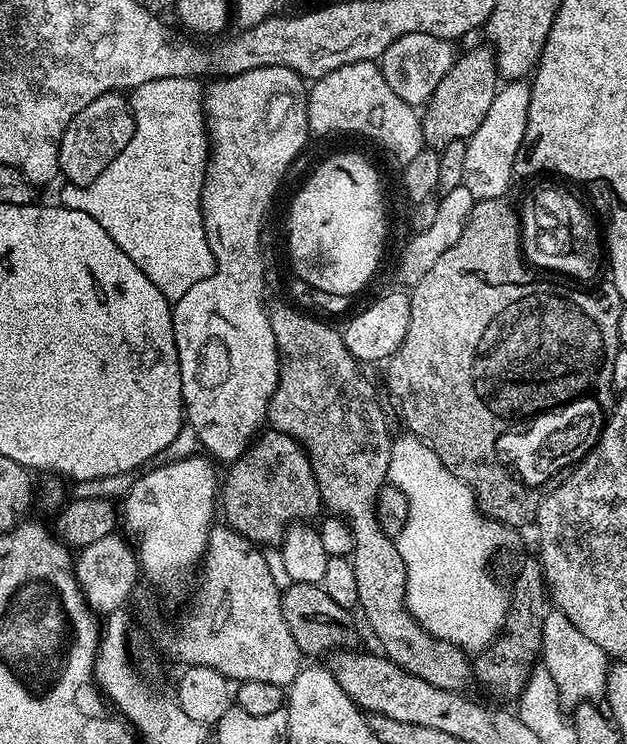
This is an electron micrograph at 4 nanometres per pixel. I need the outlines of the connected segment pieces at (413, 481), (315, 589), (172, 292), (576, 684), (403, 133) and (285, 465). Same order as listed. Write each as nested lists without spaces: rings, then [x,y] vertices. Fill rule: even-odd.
[[[411,434],[397,435],[390,450],[390,470],[387,483],[391,487],[402,490],[406,494],[406,502],[410,512],[406,518],[406,526],[400,535],[395,537],[398,554],[402,554],[402,562],[406,566],[406,598],[408,612],[430,635],[450,642],[469,654],[479,654],[489,647],[500,635],[504,627],[504,619],[508,613],[509,593],[500,584],[495,584],[488,577],[484,567],[488,559],[499,548],[504,548],[514,536],[513,529],[496,520],[489,520],[480,510],[476,495],[446,466],[442,466],[442,458],[434,454],[425,440]]]
[[[289,583],[280,593],[282,618],[286,618],[286,626],[294,642],[298,642],[298,650],[305,657],[335,653],[337,650],[348,650],[356,640],[356,628],[352,625],[349,609],[338,606],[338,602],[330,599],[330,594],[318,584]]]
[[[183,76],[151,80],[131,89],[134,134],[126,150],[94,182],[81,188],[65,183],[58,197],[63,207],[90,214],[169,302],[216,272],[200,205],[210,155],[200,84],[199,79]]]
[[[558,610],[549,611],[542,626],[542,666],[550,670],[550,678],[558,686],[560,700],[565,706],[575,706],[585,702],[596,702],[605,695],[608,687],[610,657],[598,646],[590,642],[574,622],[570,622]]]
[[[377,61],[350,62],[338,66],[338,70],[330,70],[330,74],[308,88],[308,130],[313,137],[328,136],[331,132],[357,132],[360,136],[377,140],[386,151],[393,152],[400,162],[407,162],[418,158],[418,154],[426,148],[421,117],[412,108],[415,107],[409,101],[403,100],[390,82],[386,82]]]
[[[264,430],[257,435],[256,439],[249,444],[248,449],[246,449],[243,454],[241,454],[237,460],[231,461],[227,465],[228,473],[223,473],[222,476],[222,487],[218,492],[218,500],[222,505],[222,516],[226,519],[227,527],[233,528],[238,534],[242,534],[246,537],[253,546],[276,546],[281,543],[284,539],[285,532],[288,531],[289,527],[297,522],[308,522],[311,521],[311,516],[319,517],[322,512],[322,501],[320,499],[320,487],[314,476],[314,470],[312,469],[312,460],[308,456],[307,452],[304,451],[303,446],[301,446],[298,441],[293,436],[287,436],[281,432],[275,430]]]

